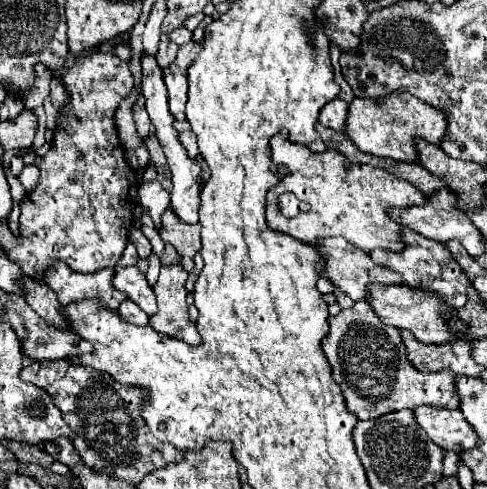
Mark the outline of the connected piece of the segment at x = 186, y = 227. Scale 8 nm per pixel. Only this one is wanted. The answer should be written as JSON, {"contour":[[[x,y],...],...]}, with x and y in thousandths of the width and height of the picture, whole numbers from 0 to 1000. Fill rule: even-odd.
{"contour":[[[341,429],[333,442],[329,487],[341,499],[353,499],[374,528],[398,528],[411,511],[411,458],[382,458],[353,429]]]}

